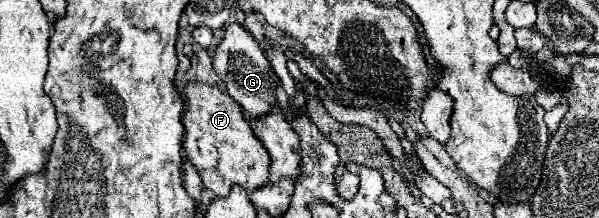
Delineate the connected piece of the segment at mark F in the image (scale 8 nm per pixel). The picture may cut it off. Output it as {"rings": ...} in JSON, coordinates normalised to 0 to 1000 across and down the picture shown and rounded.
{"rings":[[[316,381],[309,399],[312,509],[306,528],[309,638],[306,683],[316,748],[329,775],[339,849],[362,904],[379,904],[389,849],[426,876],[449,830],[452,720],[442,665],[426,628],[399,472],[392,472],[362,390]]]}

